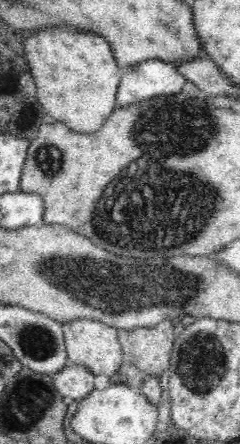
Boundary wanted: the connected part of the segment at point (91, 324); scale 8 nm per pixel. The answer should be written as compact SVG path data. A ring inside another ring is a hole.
M77 319L62 327L64 343L70 364L83 365L94 375L114 375L123 364L123 347L119 341L118 330L106 327L98 321Z

